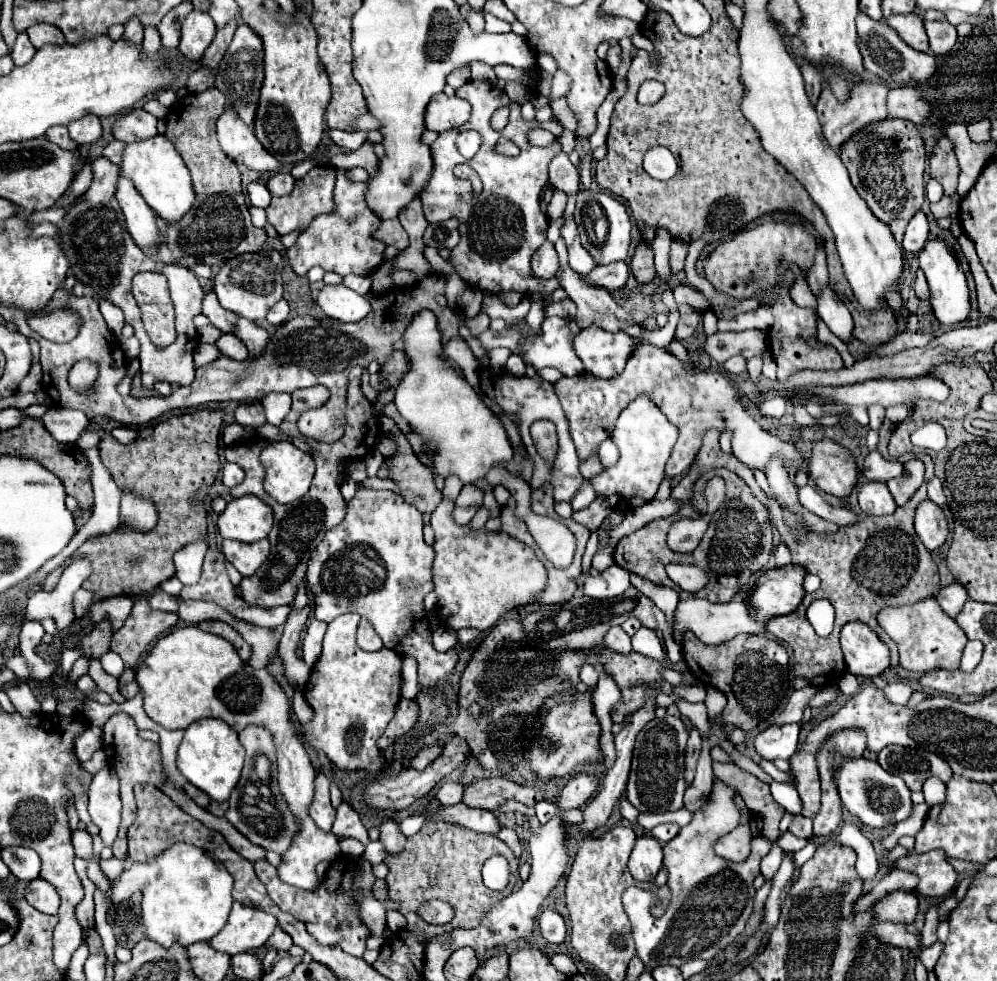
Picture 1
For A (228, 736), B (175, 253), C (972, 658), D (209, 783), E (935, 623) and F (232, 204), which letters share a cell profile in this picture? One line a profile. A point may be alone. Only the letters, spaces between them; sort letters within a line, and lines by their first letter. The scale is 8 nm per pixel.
A D
B F
C
E

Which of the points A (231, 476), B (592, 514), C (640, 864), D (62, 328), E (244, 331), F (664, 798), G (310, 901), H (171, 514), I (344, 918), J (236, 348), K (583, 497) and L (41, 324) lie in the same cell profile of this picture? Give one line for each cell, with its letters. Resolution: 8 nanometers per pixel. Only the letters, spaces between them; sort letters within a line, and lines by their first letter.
A
B
C
D L
E
F
G I
H
J
K

